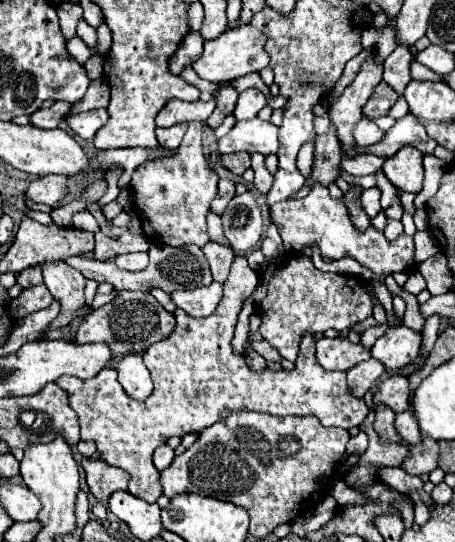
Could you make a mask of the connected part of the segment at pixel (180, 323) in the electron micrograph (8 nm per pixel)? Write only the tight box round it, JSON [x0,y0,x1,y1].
[57,257,369,503]

